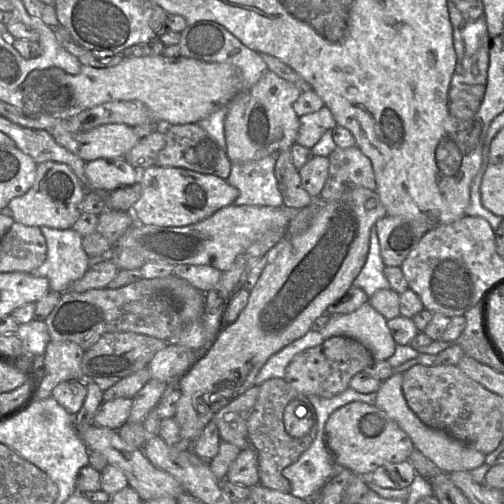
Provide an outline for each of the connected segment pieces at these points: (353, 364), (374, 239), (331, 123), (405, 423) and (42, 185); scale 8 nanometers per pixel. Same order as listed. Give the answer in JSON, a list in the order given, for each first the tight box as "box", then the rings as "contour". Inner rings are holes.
[{"box":[247,336,372,493],"contour":[[[334,336],[297,354],[286,368],[284,379],[272,378],[259,386],[259,395],[247,421],[247,429],[252,447],[258,454],[261,485],[284,493],[290,492],[290,483],[282,476],[282,471],[298,460],[317,434],[317,414],[306,396],[314,394],[328,398],[345,391],[352,377],[363,371],[372,361],[371,352],[360,342],[349,337]]]},{"box":[353,228,391,297],"contour":[[[372,228],[367,260],[355,278],[353,286],[362,289],[369,297],[378,290],[391,288],[384,275],[384,268],[377,231]]]},{"box":[296,106,337,149],"contour":[[[323,106],[319,111],[299,118],[296,143],[311,149],[319,142],[326,131],[333,130],[337,125],[331,111],[327,106]]]},{"box":[375,373,486,472],"contour":[[[394,373],[376,392],[375,405],[384,411],[409,436],[414,448],[430,459],[442,472],[472,471],[485,462],[486,455],[449,434],[424,424],[409,408],[402,391],[403,373]]]},{"box":[8,161,86,230],"contour":[[[46,161],[37,165],[36,179],[33,186],[22,196],[13,198],[8,207],[15,222],[26,226],[47,226],[59,230],[69,229],[80,218],[81,203],[86,195],[86,188],[75,173],[64,163]]]}]

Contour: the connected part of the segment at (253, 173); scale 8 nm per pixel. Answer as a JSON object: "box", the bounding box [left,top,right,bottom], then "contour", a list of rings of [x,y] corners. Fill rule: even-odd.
{"box":[227,153,284,205],"contour":[[[274,153],[257,161],[232,164],[227,181],[240,192],[235,205],[284,205],[275,176],[277,158],[278,153]]]}

